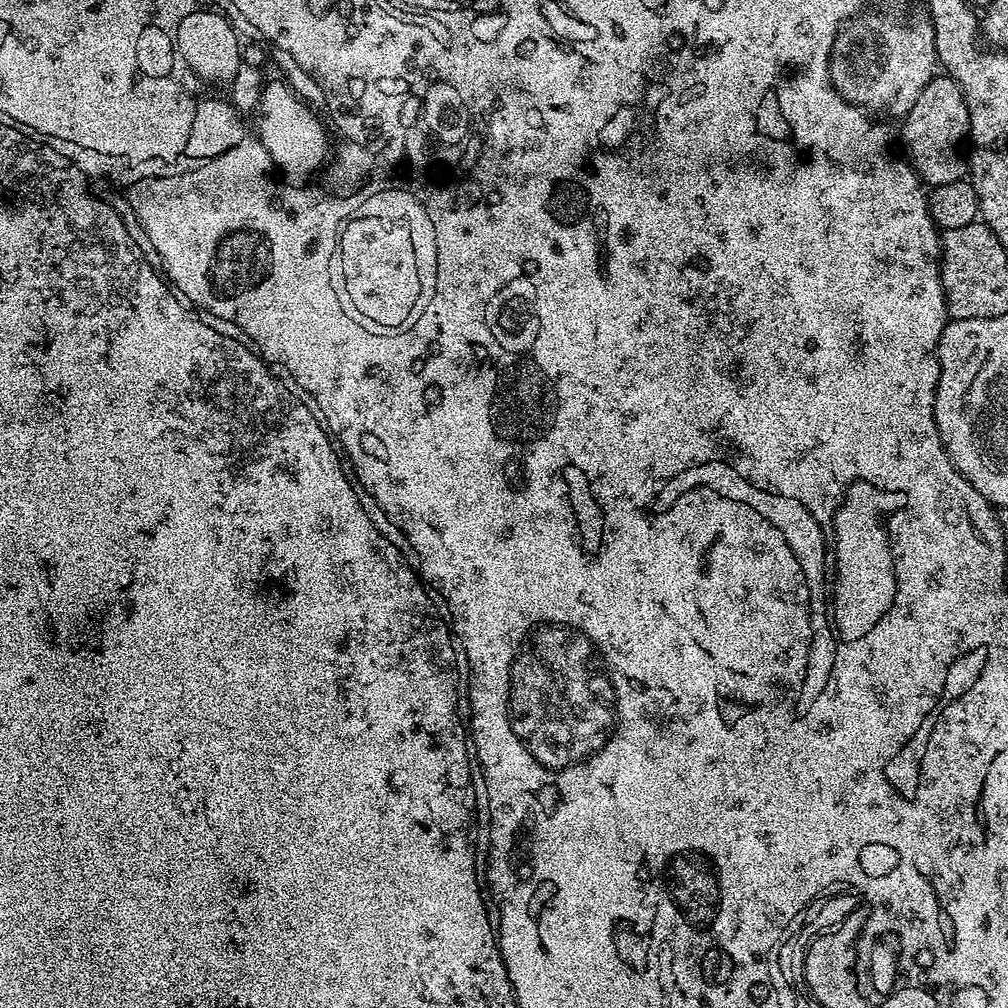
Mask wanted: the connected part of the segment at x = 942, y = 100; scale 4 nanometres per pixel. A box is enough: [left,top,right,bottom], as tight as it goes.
[900,74,968,188]

